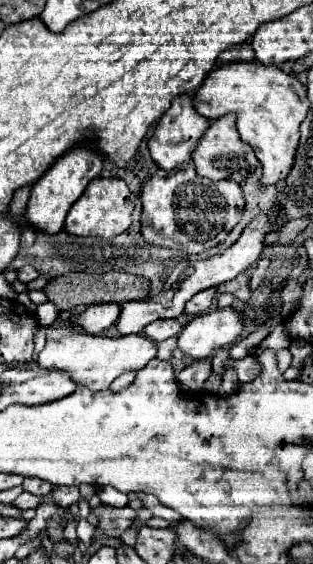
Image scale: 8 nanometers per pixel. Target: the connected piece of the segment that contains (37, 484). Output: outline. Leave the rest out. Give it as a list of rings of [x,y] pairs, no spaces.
[[[26,478],[22,488],[30,494],[36,494],[36,496],[46,496],[52,492],[52,484],[46,480],[38,480],[38,478]]]

